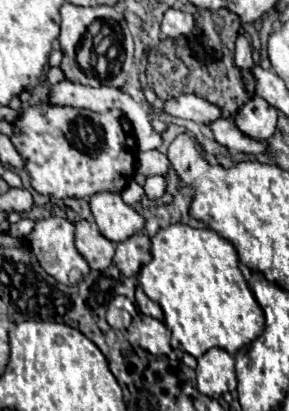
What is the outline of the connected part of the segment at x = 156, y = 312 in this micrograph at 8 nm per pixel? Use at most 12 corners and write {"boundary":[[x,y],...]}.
{"boundary":[[136,286],[136,306],[140,312],[164,318],[162,308]]}

